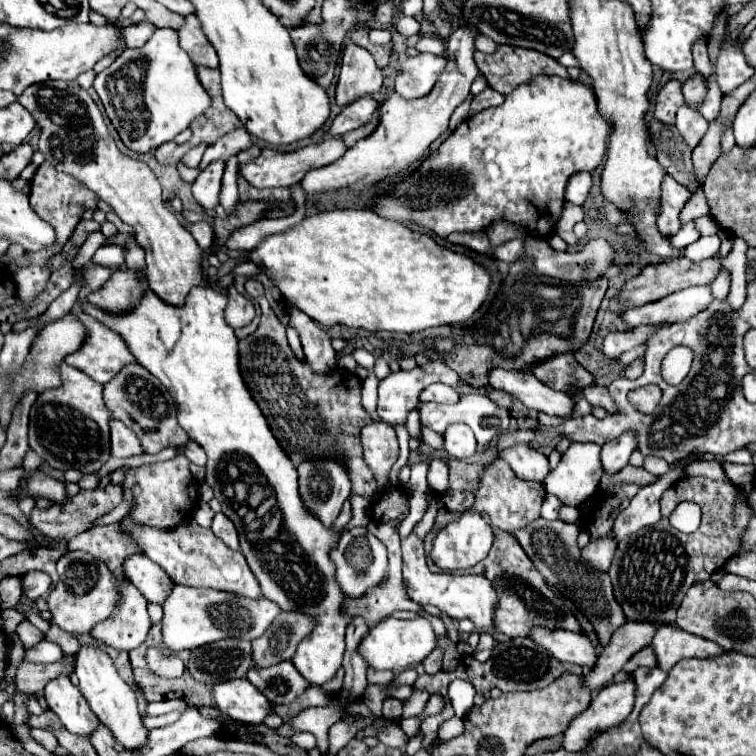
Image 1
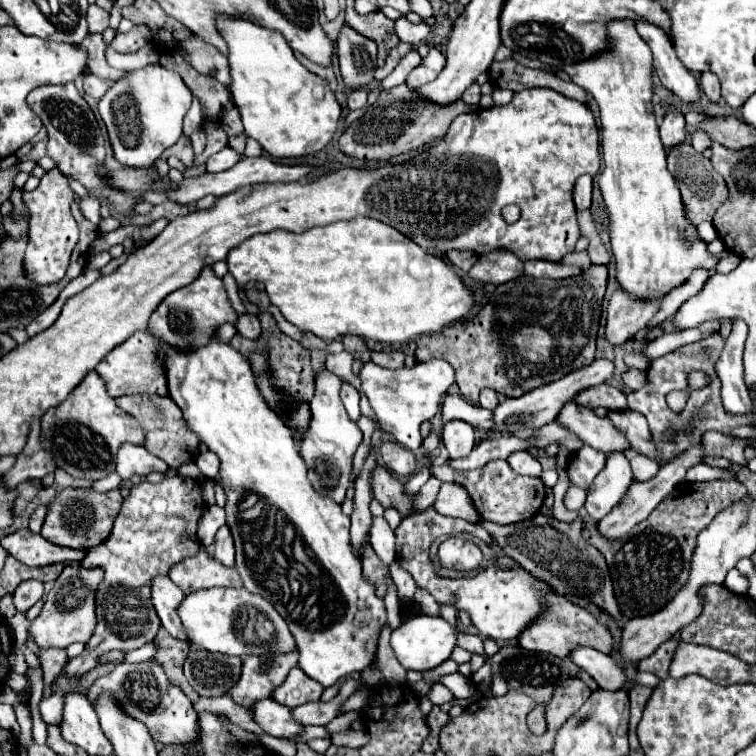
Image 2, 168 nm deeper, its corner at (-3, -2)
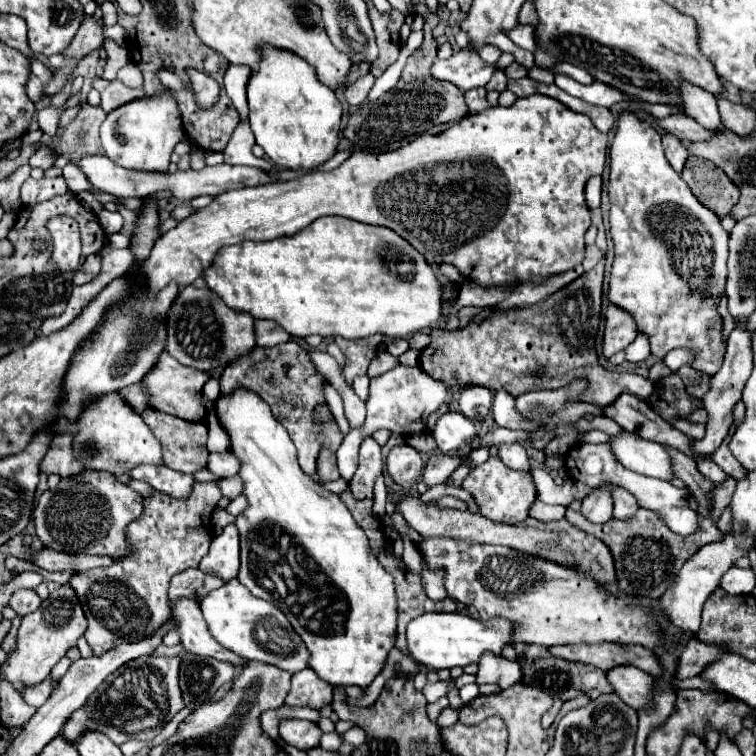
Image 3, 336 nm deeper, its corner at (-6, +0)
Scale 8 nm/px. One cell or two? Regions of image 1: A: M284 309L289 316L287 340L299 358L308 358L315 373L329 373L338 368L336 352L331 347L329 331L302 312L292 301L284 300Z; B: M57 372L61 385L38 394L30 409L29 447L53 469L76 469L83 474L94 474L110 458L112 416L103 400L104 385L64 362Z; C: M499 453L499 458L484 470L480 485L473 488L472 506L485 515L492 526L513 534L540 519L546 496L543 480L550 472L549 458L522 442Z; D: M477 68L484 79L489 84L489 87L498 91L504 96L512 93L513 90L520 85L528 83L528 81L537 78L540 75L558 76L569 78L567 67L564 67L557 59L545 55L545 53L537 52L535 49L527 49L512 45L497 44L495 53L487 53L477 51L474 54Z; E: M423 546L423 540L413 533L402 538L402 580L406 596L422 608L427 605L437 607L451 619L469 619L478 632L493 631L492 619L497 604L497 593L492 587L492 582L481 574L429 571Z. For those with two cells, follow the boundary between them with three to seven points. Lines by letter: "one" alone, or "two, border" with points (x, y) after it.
A: two, border (291, 327), (298, 335), (303, 356)
B: one
C: two, border (499, 458), (501, 457), (509, 465), (518, 478), (542, 482)
D: one
E: one

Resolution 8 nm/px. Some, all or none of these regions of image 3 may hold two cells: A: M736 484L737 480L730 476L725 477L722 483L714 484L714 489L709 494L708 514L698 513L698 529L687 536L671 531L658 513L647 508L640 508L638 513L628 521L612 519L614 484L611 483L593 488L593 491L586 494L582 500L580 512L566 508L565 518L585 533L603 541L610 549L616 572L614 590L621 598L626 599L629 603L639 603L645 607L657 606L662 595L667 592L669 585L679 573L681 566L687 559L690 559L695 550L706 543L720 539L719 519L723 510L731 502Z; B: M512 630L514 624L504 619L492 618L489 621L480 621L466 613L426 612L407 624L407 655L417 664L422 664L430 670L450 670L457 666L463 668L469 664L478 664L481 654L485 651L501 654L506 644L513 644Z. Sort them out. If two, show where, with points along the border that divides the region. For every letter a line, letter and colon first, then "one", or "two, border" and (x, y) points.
A: two, border (580, 512), (593, 522), (599, 523), (611, 519)
B: one

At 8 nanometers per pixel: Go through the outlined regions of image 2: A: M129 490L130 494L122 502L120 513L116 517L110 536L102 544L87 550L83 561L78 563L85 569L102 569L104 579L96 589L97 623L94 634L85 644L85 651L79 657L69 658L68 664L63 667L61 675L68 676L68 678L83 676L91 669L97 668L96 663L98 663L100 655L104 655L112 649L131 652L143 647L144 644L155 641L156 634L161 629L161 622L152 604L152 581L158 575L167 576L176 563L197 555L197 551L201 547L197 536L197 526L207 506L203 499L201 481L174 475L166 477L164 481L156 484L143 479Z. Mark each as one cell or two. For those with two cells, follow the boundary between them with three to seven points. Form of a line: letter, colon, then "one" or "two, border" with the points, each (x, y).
A: one

